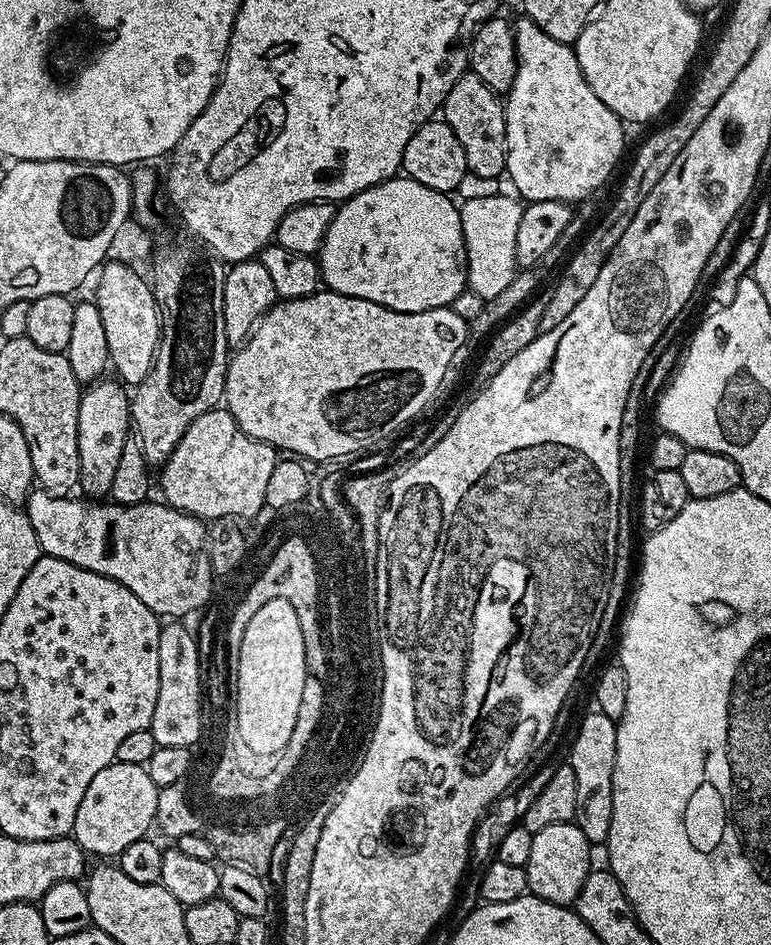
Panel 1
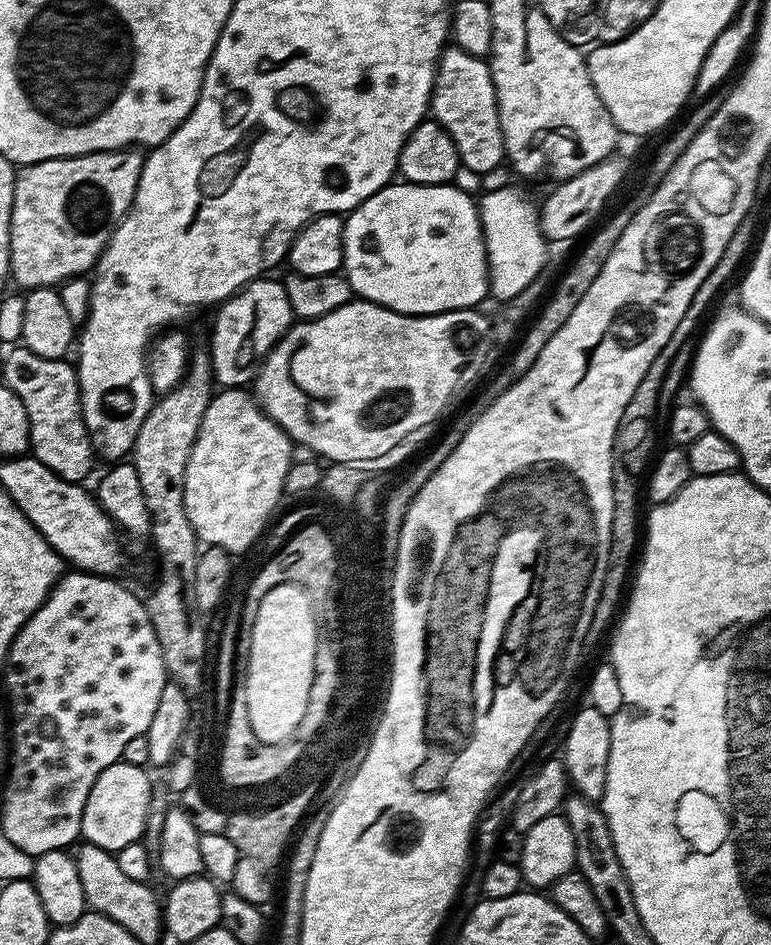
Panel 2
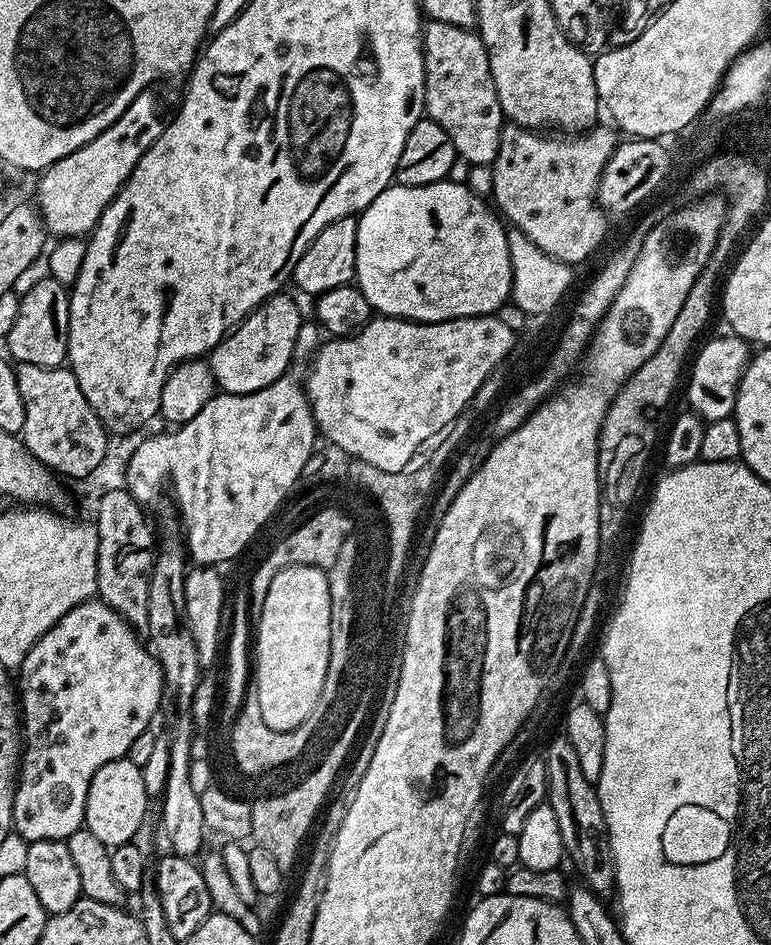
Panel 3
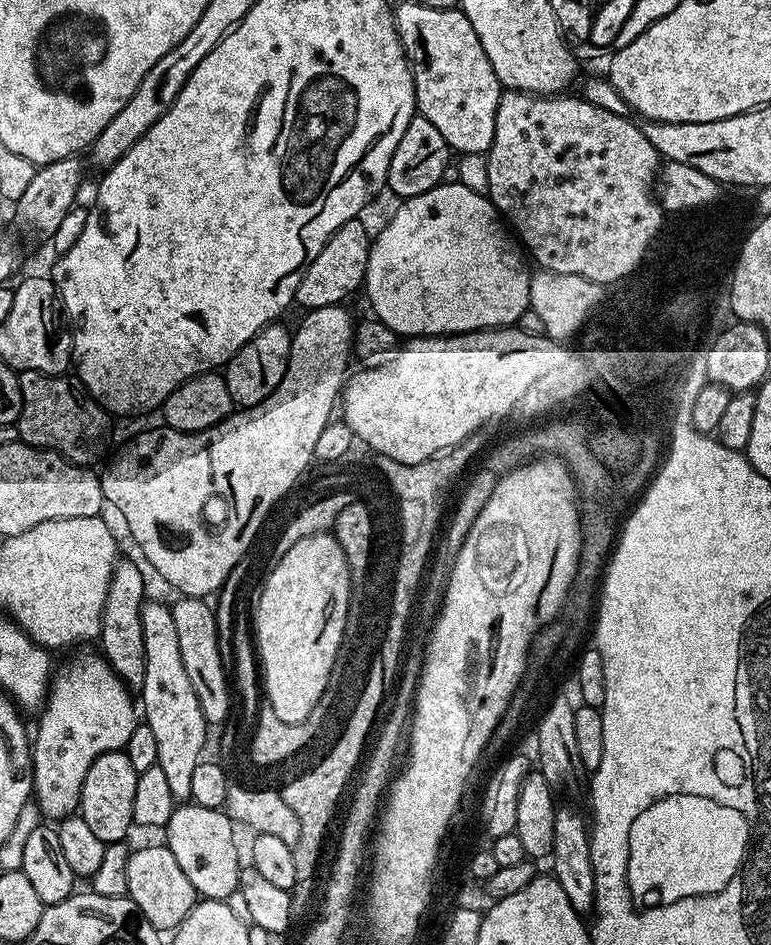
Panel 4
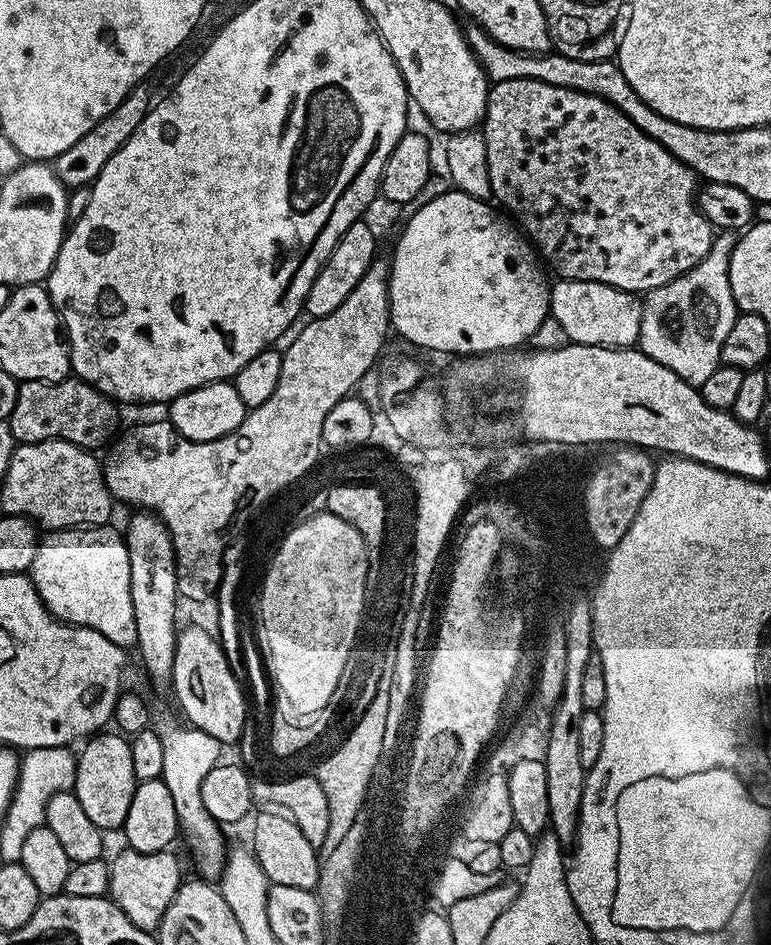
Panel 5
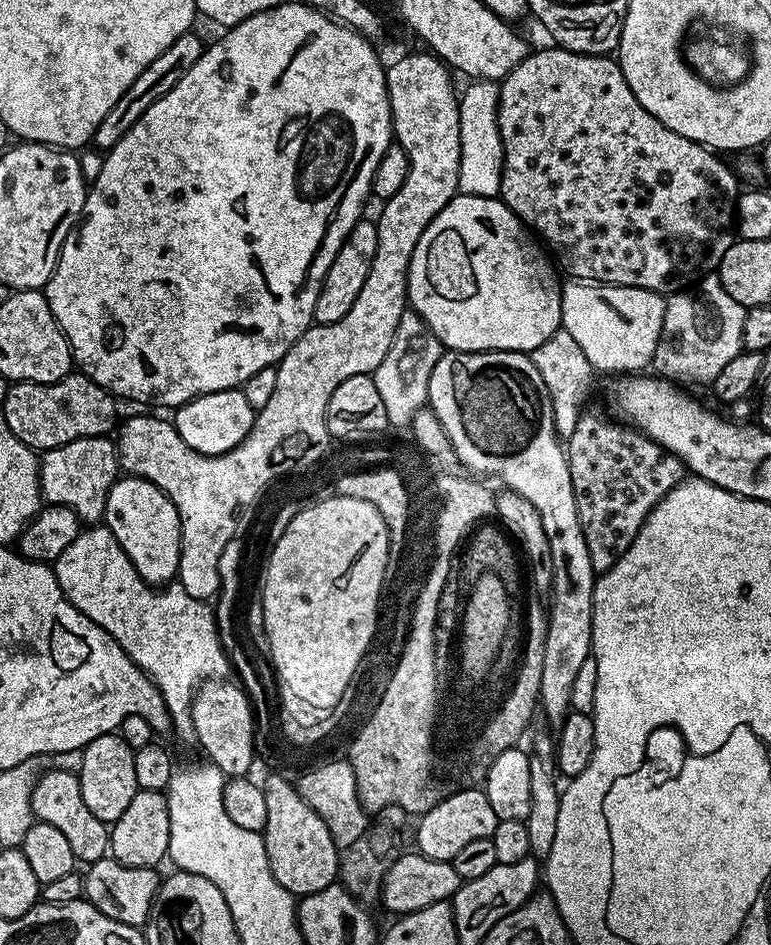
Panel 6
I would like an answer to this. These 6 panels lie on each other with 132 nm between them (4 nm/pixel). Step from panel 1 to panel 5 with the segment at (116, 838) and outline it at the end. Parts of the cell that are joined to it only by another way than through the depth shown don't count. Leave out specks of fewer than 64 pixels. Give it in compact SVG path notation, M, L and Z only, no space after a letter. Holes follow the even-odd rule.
M104 730L99 734L93 735L83 745L85 748L79 749L76 758L76 787L74 791L78 802L82 802L82 810L86 810L86 814L89 816L90 822L94 822L94 826L98 826L102 830L109 830L108 828L120 830L123 829L126 822L126 810L130 810L130 798L134 798L134 790L138 781L134 774L134 765L128 740L115 731L112 731L113 733L108 731Z

